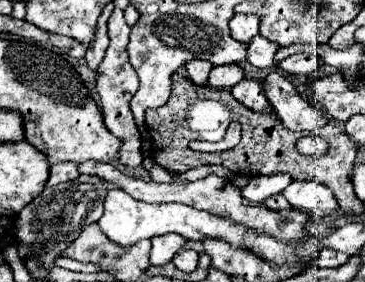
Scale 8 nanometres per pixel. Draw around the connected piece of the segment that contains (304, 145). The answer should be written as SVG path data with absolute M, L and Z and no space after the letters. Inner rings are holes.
M305 136L297 142L297 150L301 154L321 154L321 152L325 152L325 148L327 148L327 144L315 136Z

